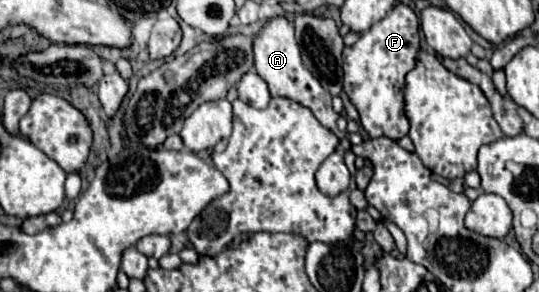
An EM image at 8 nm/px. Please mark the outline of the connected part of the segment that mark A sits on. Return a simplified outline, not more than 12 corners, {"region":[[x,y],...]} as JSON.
{"region":[[293,25],[255,35],[255,69],[271,97],[309,107],[343,137],[331,95],[301,61]]}

